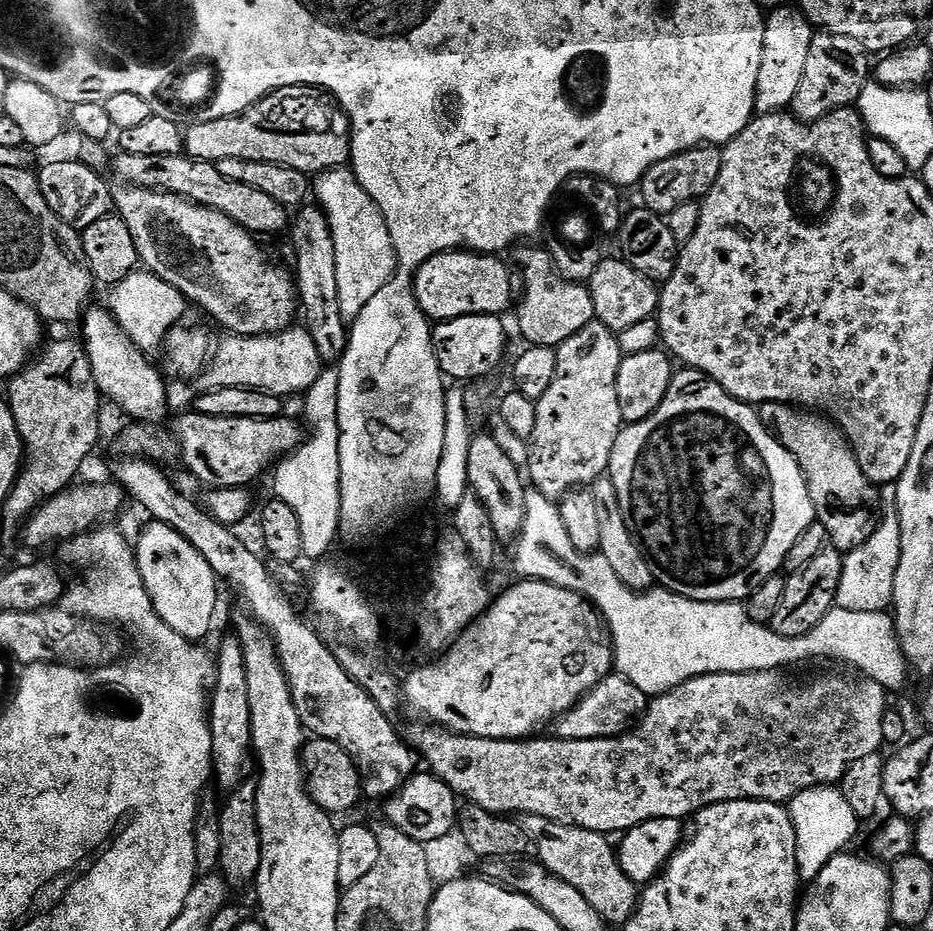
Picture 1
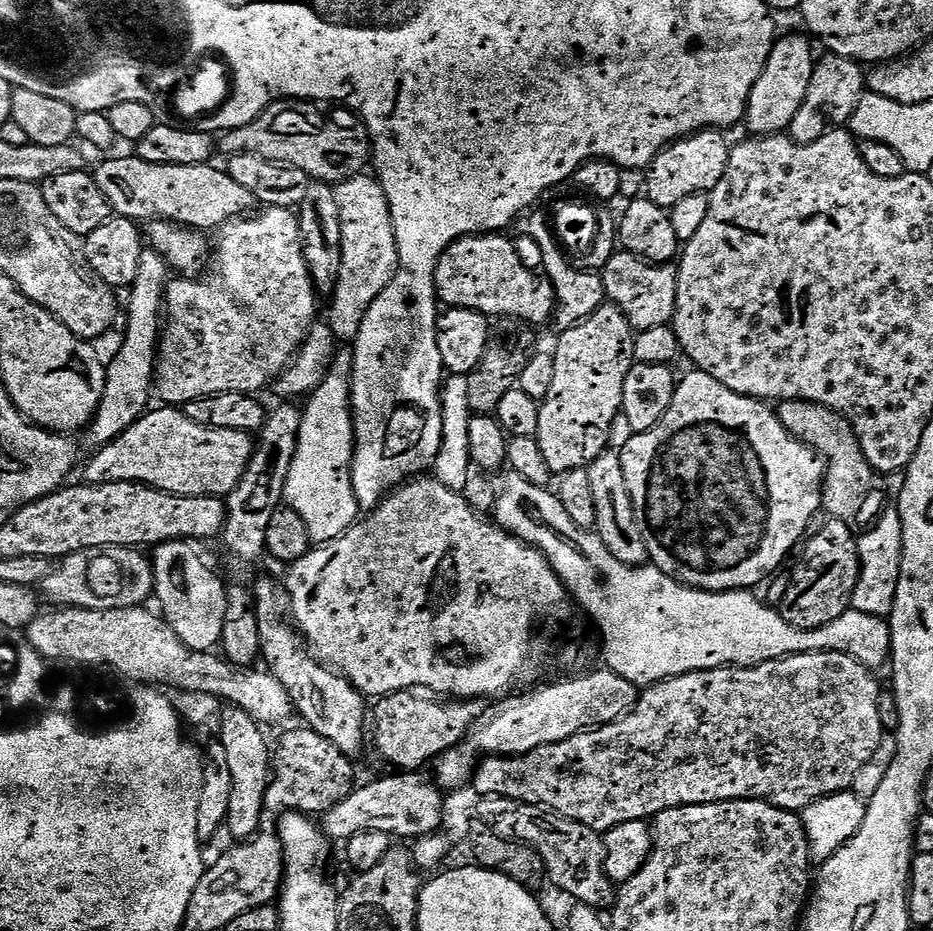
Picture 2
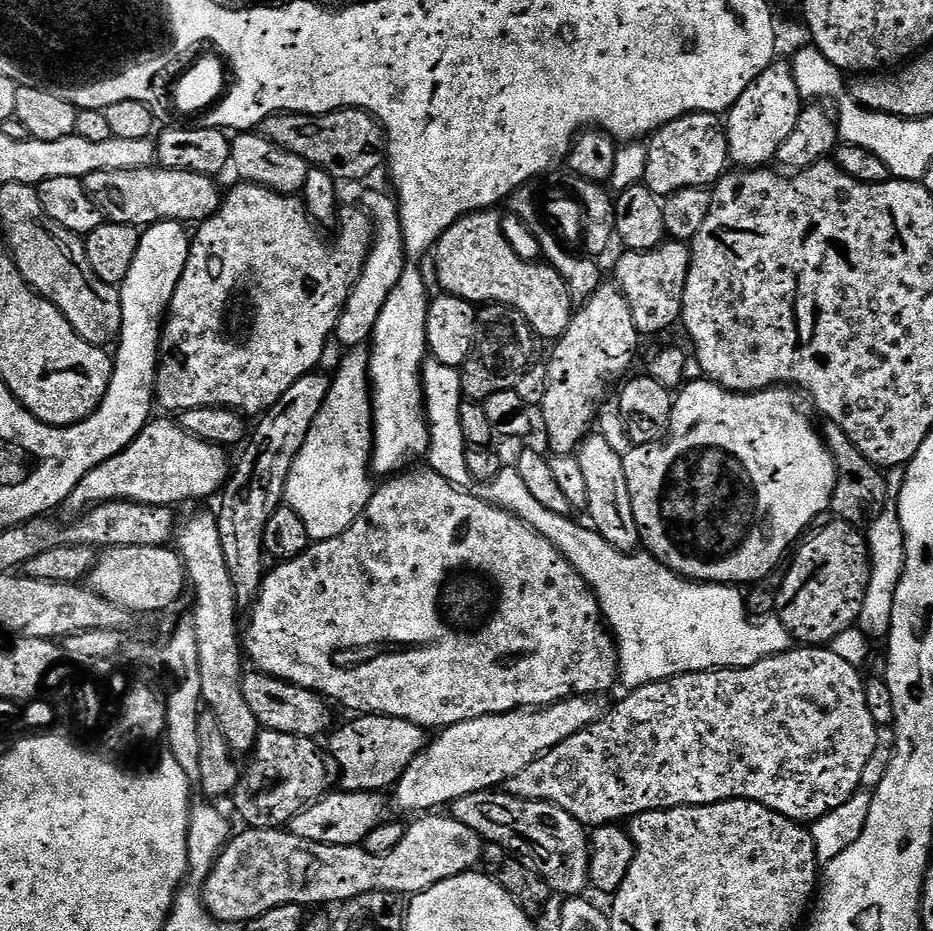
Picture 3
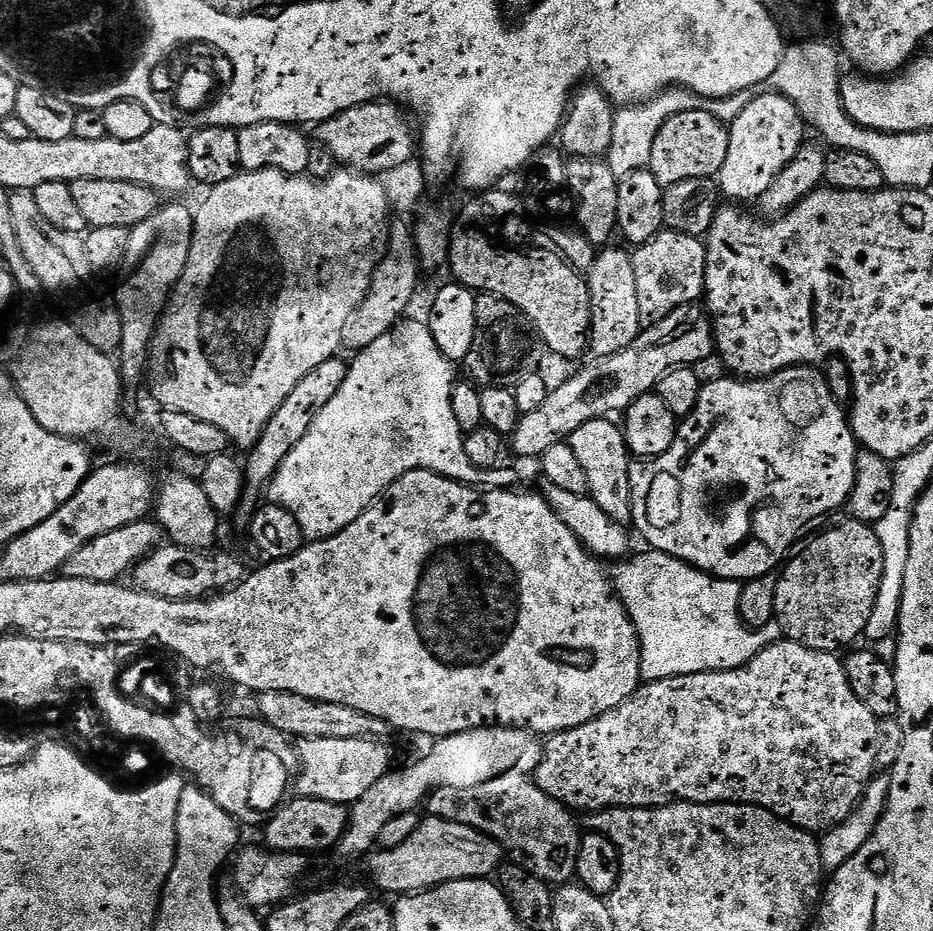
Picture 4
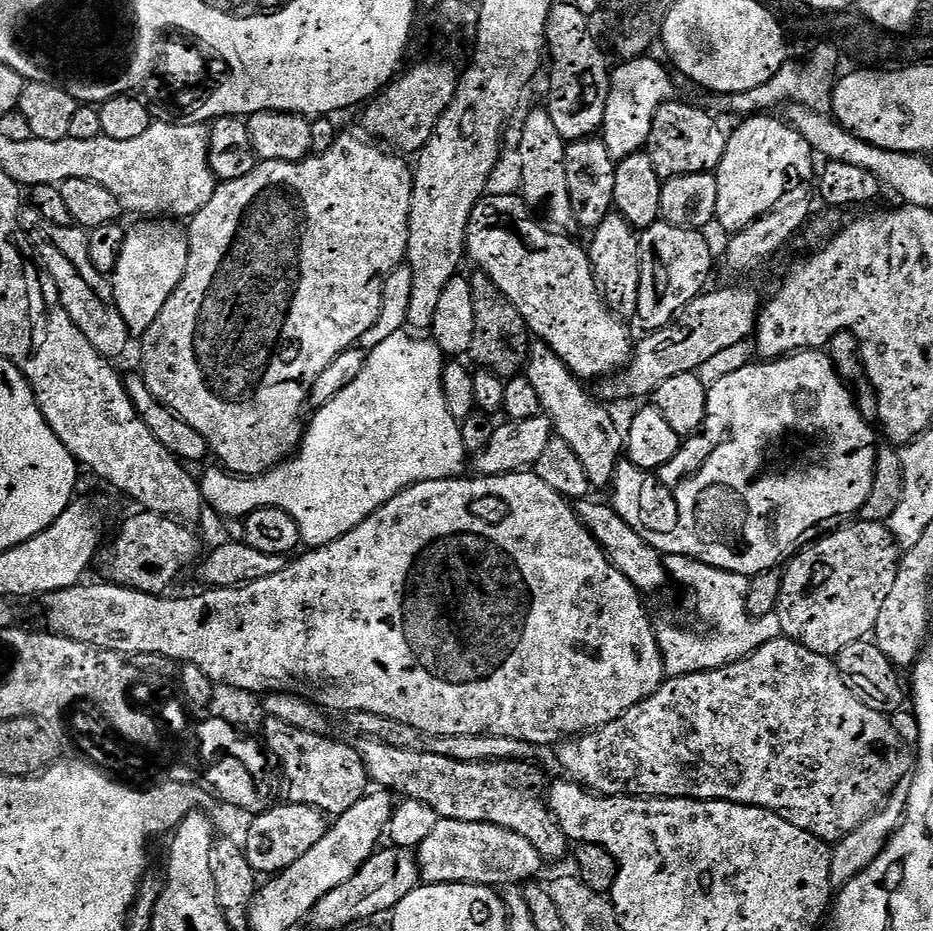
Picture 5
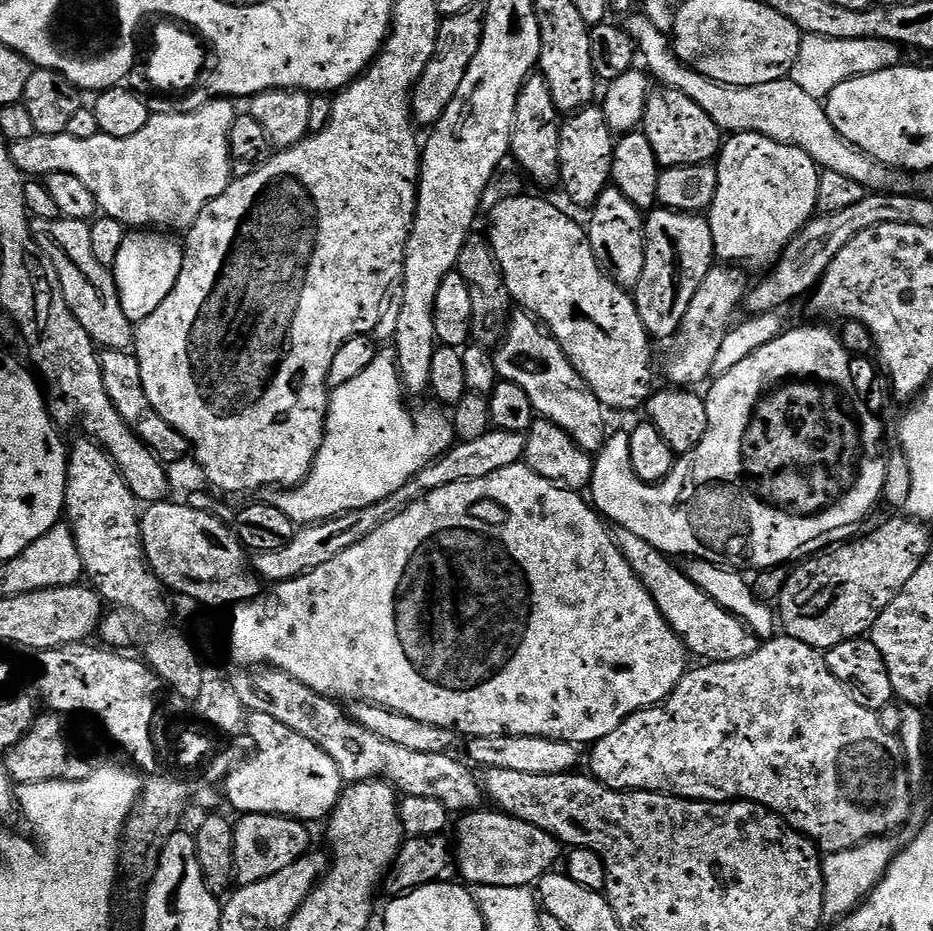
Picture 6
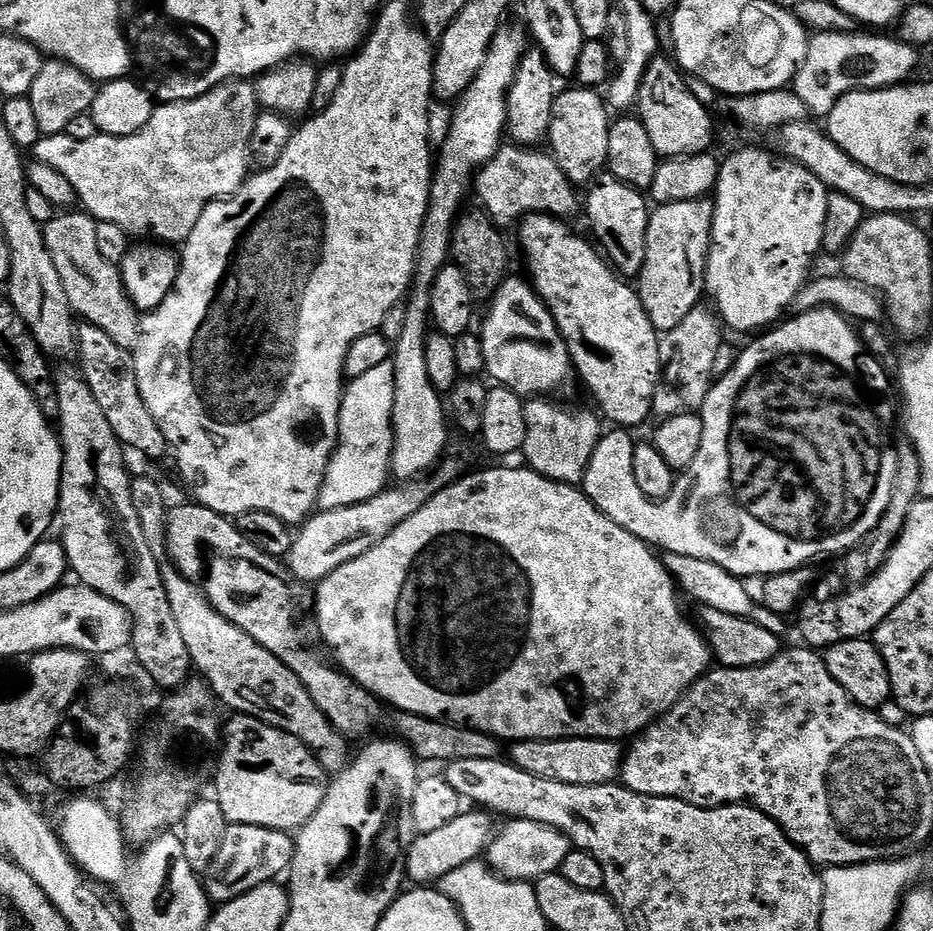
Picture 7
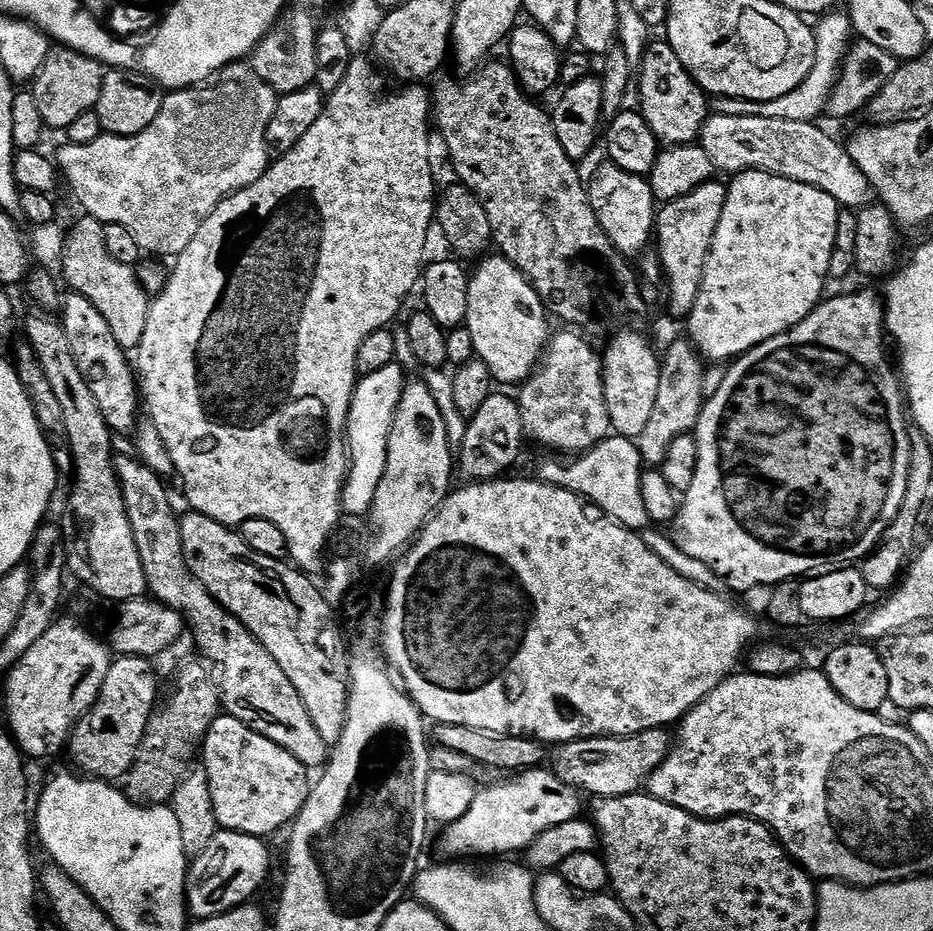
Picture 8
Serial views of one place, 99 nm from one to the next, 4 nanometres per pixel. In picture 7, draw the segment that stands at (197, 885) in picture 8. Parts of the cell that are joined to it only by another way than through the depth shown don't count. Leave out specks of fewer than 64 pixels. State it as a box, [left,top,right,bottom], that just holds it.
[205,824,296,903]

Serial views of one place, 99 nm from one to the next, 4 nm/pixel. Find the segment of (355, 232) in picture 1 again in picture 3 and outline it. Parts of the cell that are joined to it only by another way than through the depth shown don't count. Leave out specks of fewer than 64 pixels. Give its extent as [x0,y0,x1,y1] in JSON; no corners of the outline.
[335,192,406,349]

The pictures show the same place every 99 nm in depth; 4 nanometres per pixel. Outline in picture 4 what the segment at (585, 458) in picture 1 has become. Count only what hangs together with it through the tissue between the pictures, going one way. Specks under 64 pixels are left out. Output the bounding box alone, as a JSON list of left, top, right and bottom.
[586,246,642,357]

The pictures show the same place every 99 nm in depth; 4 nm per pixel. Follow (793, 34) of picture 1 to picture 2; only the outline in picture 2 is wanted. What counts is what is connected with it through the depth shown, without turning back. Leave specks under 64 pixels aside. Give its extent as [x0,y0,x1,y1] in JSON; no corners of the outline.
[743,35,814,137]

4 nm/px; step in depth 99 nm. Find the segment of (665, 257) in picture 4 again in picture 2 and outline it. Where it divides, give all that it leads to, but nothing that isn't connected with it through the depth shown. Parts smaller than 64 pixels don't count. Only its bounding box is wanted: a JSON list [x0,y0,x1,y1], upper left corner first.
[599,250,678,333]

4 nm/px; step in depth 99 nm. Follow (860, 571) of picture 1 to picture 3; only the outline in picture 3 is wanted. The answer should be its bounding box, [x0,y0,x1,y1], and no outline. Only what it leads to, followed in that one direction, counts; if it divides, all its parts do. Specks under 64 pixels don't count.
[858,506,904,642]

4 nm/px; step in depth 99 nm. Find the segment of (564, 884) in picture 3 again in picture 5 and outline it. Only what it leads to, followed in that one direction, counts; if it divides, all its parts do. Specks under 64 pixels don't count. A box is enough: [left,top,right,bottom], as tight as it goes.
[358,740,570,861]

